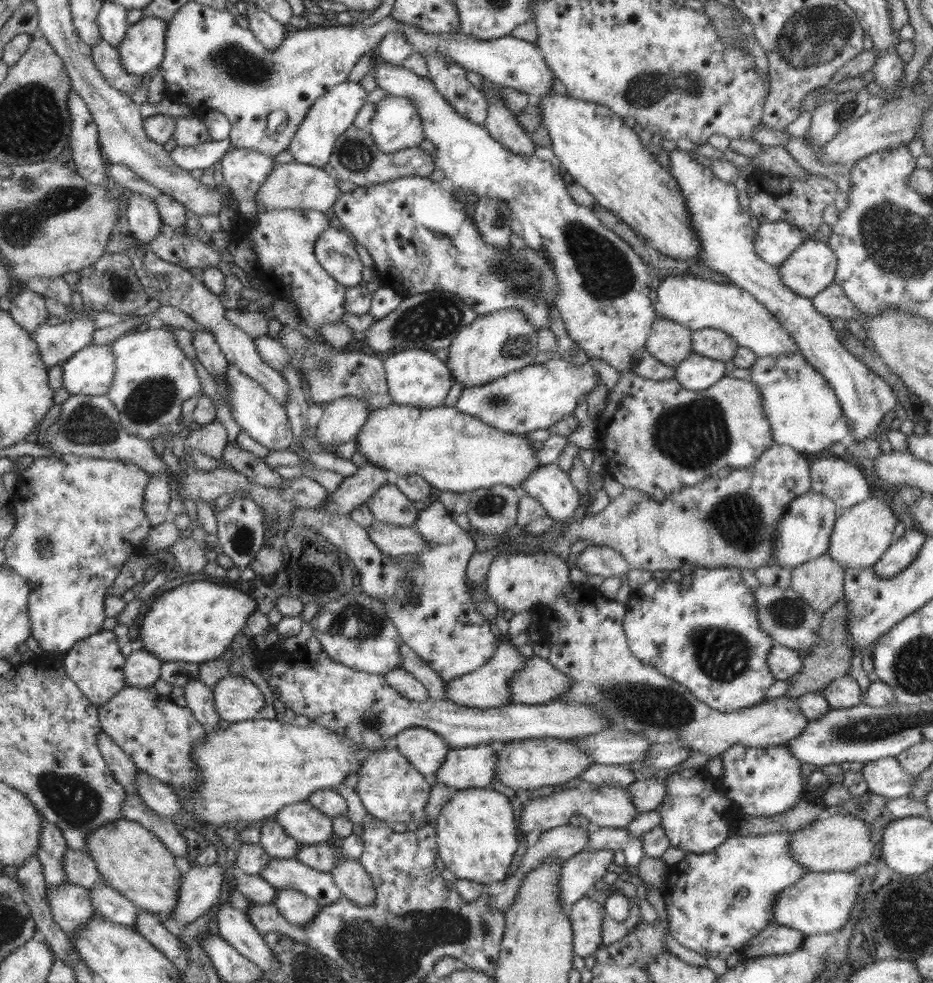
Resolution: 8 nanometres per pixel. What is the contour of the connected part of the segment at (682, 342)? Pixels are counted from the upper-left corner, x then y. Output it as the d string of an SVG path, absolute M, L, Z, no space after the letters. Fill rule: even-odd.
M657 315L652 322L645 349L666 366L680 364L692 350L692 331L673 320Z

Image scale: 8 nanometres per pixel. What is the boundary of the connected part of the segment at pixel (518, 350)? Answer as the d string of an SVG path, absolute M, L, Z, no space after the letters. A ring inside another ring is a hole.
M502 309L488 315L476 316L470 324L463 326L458 331L456 338L452 340L452 344L448 346L447 350L448 359L444 363L450 367L452 380L461 383L463 388L478 386L530 365L538 354L538 334L536 327L532 323L528 323L528 317L522 311Z

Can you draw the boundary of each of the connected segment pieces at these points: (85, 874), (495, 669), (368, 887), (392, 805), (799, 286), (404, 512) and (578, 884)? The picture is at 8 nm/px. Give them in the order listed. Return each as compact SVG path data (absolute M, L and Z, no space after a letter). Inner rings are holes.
M66 848L64 854L64 871L68 882L86 888L104 885L104 877L100 875L96 861L86 851Z
M506 639L499 643L494 656L486 664L474 672L448 681L448 686L446 686L448 700L470 708L496 708L496 706L510 704L512 676L516 676L516 672L520 672L520 668L524 668L528 660L528 657L522 656L516 647L510 639Z
M339 855L330 874L343 896L354 906L366 908L368 904L376 902L377 894L372 877L358 861Z
M391 748L384 751L376 751L361 764L358 775L356 792L364 803L366 811L390 824L396 822L416 822L420 826L427 824L424 808L430 798L432 783L420 772L413 768L412 763L398 751Z
M808 238L780 265L783 284L794 293L814 298L836 278L836 253L825 238Z
M382 485L366 504L380 523L404 528L419 525L414 502L410 501L396 485Z
M612 849L580 851L564 861L560 868L560 903L564 911L588 894L596 881L603 878L610 864L614 863Z

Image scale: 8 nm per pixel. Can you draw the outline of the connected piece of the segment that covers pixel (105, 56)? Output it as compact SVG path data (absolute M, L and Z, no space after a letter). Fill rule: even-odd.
M102 40L96 47L92 47L91 54L95 68L111 88L129 97L137 92L143 76L133 76L126 71L115 47Z

